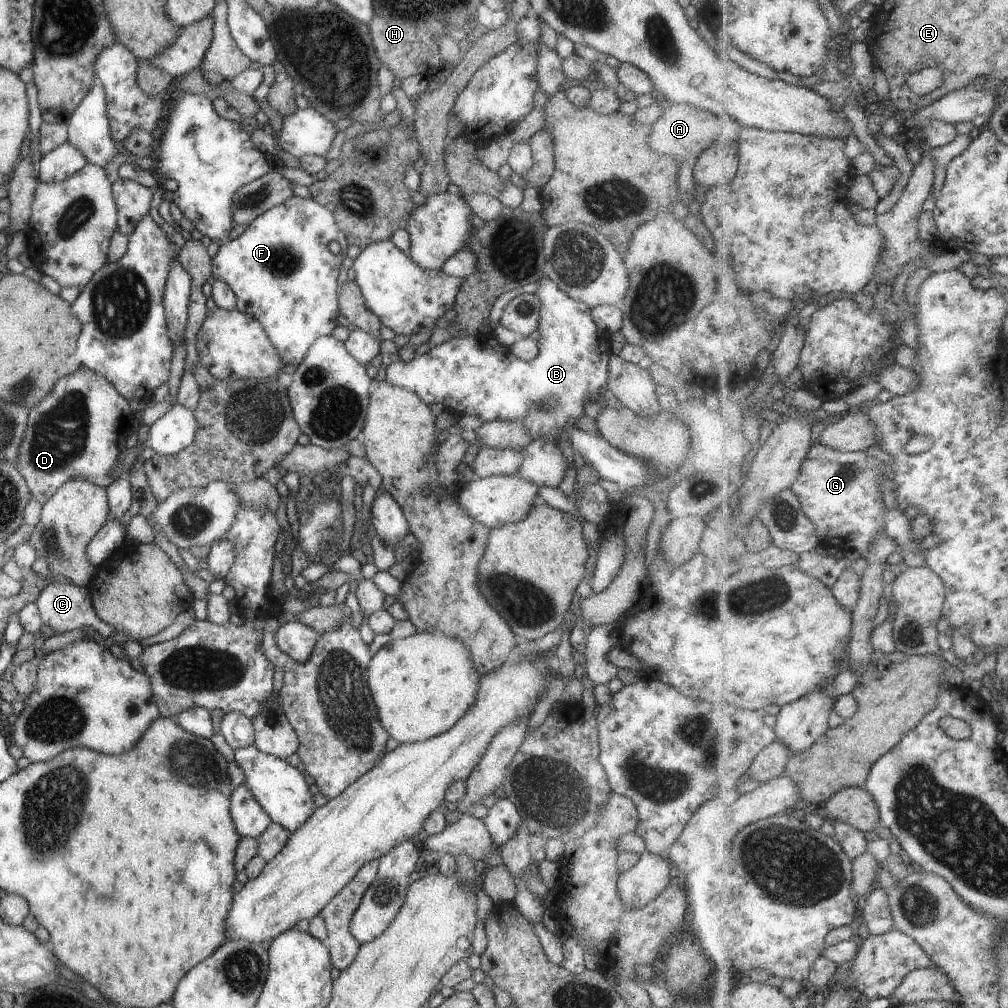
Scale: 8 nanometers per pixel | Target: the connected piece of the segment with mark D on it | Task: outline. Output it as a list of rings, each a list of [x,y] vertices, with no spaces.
[[[80,364],[73,372],[62,376],[34,407],[28,409],[26,427],[14,460],[31,499],[44,505],[57,488],[73,477],[103,488],[111,484],[113,481],[109,477],[109,470],[115,466],[119,454],[118,429],[123,424],[131,426],[134,423],[133,416],[127,401],[118,394],[115,387],[104,376],[90,368]]]

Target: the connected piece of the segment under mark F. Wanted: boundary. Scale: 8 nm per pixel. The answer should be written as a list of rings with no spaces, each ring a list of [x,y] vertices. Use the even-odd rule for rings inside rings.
[[[295,195],[287,197],[284,201],[281,201],[279,204],[273,205],[271,208],[268,208],[265,212],[256,216],[243,230],[243,232],[233,240],[229,240],[226,243],[223,243],[219,246],[218,251],[212,257],[212,276],[215,279],[221,279],[223,283],[231,289],[231,292],[235,295],[235,309],[239,312],[245,313],[247,316],[250,316],[252,319],[257,320],[259,324],[263,327],[265,334],[269,337],[271,344],[276,348],[277,354],[281,357],[281,360],[284,364],[296,364],[298,365],[309,346],[314,340],[317,340],[319,337],[324,337],[330,335],[332,330],[336,327],[337,316],[340,312],[338,311],[338,302],[337,302],[337,290],[338,290],[338,276],[339,276],[339,267],[342,263],[342,260],[346,256],[346,250],[348,247],[348,242],[346,241],[345,234],[341,232],[341,229],[337,226],[335,222],[333,213],[323,205],[317,204],[311,198],[301,198]],[[335,240],[340,244],[340,254],[332,254],[327,249],[327,244],[329,241]]]

